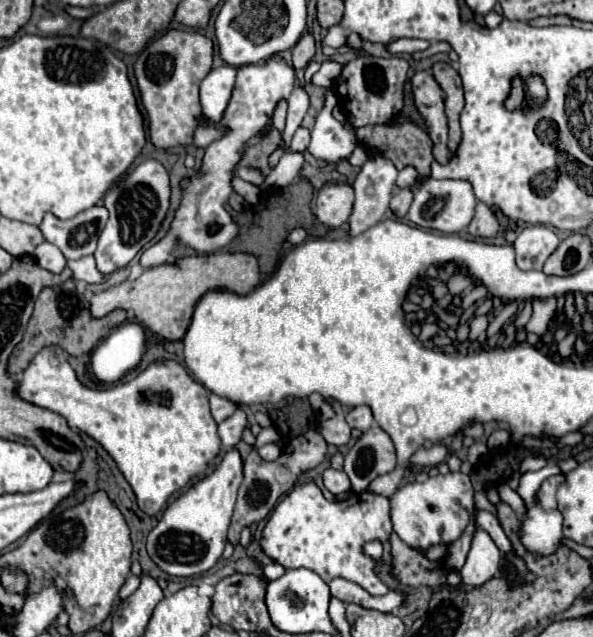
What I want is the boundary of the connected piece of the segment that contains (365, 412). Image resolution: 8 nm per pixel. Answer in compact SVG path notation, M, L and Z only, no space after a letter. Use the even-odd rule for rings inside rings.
M355 407L347 413L347 423L349 423L349 427L365 433L365 429L369 429L373 423L373 413L369 407Z

